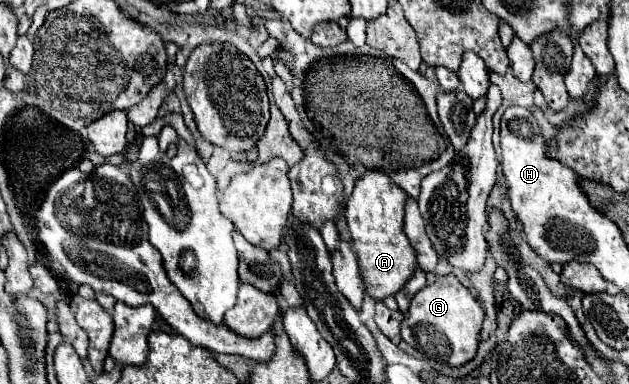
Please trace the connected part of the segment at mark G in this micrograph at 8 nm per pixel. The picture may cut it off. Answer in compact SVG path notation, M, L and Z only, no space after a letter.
M449 273L435 277L423 291L415 295L415 299L411 299L411 307L401 323L401 337L433 361L463 365L475 357L477 335L481 331L483 317L485 311L473 293L463 287L453 273Z

